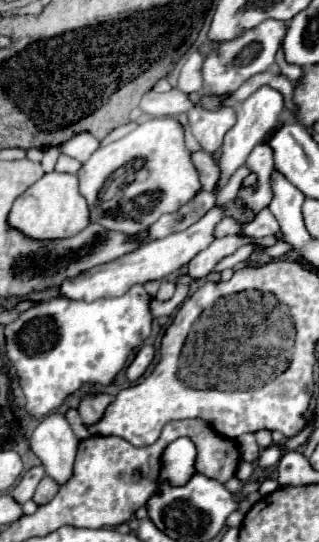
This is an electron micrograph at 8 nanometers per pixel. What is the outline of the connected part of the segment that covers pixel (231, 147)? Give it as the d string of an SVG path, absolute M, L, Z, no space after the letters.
M269 86L259 88L255 94L251 94L245 102L239 104L239 108L237 108L237 122L235 122L235 126L225 134L225 140L223 140L223 146L221 146L221 154L219 154L219 160L217 160L219 170L221 170L219 180L217 180L217 192L223 190L223 186L225 186L225 184L229 182L229 178L235 174L235 170L245 164L245 160L247 160L247 156L251 154L251 150L253 150L253 148L267 136L267 132L277 124L281 110L283 110L283 96L281 96L277 90L269 88Z

